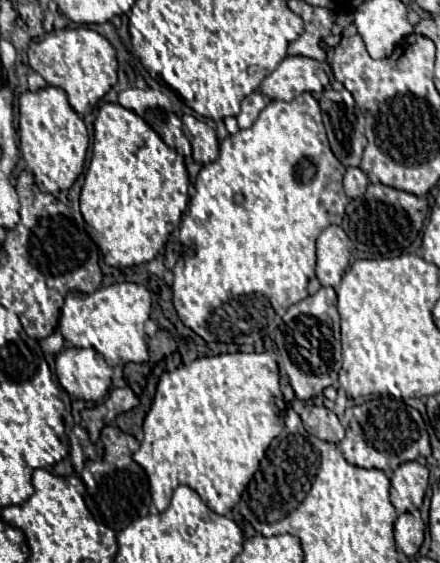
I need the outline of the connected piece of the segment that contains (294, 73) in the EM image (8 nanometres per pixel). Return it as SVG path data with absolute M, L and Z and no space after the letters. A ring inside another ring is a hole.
M287 56L259 86L269 100L293 100L303 92L321 94L325 90L321 82L321 72L327 70L325 62L303 56Z

